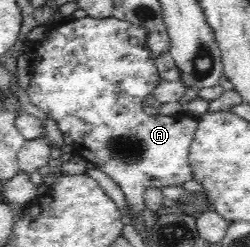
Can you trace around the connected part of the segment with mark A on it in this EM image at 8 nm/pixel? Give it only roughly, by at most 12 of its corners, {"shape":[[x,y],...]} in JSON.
{"shape":[[71,17],[29,44],[30,100],[115,181],[193,179],[192,115],[148,115],[145,27]]}

